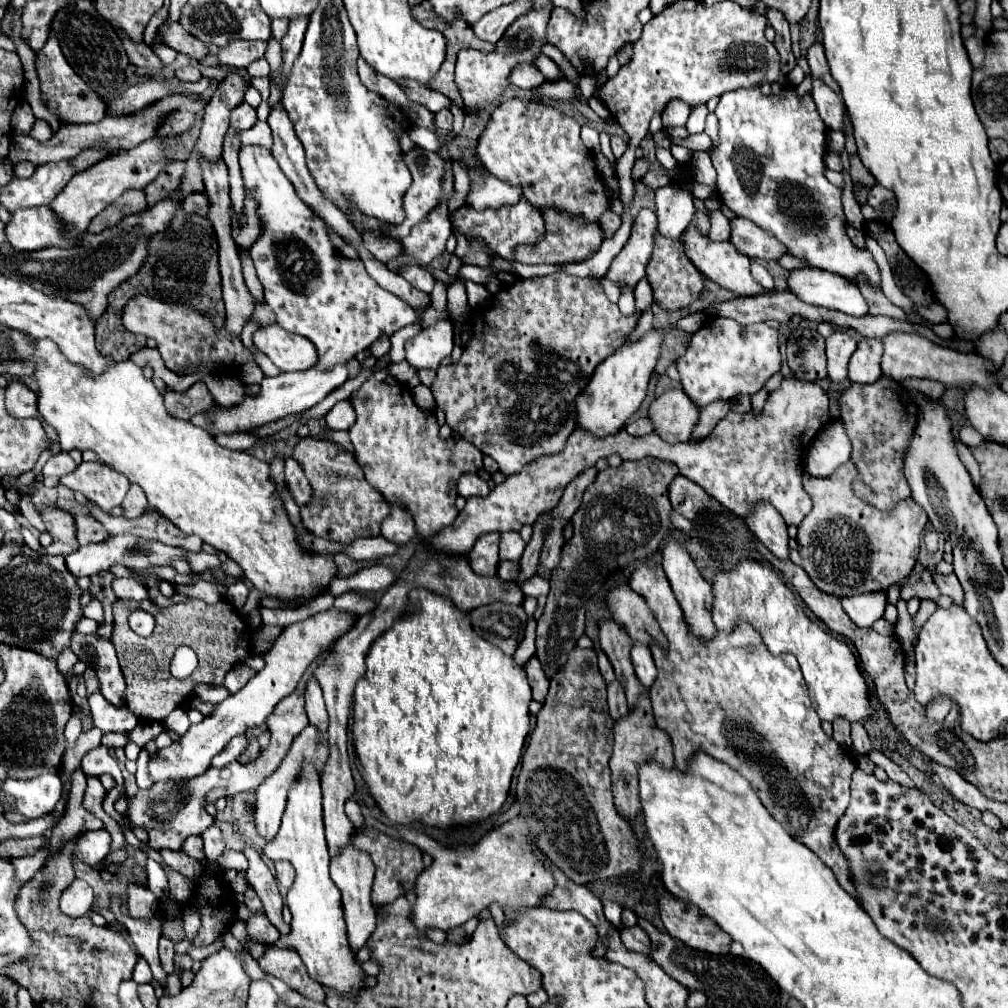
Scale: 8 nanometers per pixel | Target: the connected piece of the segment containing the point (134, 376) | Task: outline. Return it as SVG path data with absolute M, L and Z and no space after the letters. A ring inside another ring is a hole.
M29 338L33 340L33 378L37 382L39 414L59 432L61 450L93 450L105 464L127 474L131 482L145 490L149 504L185 534L195 534L217 550L227 552L229 558L243 568L253 586L267 596L277 596L287 602L303 598L303 602L307 602L325 590L337 568L331 556L309 554L297 544L297 534L287 518L283 502L275 502L275 484L271 482L267 462L247 452L223 448L203 428L171 416L165 410L163 394L143 376L143 368L135 362L125 360L95 374L81 364L69 362L51 338Z

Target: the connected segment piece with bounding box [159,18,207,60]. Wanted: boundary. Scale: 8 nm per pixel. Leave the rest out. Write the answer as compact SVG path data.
M165 18L163 24L159 26L159 34L161 34L163 42L177 52L185 52L197 60L207 56L205 44L201 40L197 40L195 36L191 36L179 22L169 22L169 18Z

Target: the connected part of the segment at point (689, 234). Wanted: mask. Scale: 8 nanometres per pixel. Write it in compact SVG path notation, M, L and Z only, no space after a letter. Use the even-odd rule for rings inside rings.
M693 228L683 234L683 242L685 242L685 252L687 252L689 260L695 264L695 268L699 272L703 272L709 280L717 282L721 288L731 290L733 294L739 294L739 296L759 296L759 294L767 292L767 290L763 290L763 286L759 286L751 278L749 258L743 256L743 254L739 254L735 250L735 246L731 246L731 242L709 242L707 236L699 234Z

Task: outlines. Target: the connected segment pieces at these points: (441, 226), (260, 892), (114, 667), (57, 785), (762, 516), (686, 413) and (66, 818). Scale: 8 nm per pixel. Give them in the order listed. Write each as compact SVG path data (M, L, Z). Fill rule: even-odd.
M447 204L439 206L435 214L429 214L415 230L411 230L411 238L405 238L401 244L405 248L405 256L387 262L387 268L397 272L403 264L429 264L435 256L445 252L445 242L451 236L451 222Z
M243 848L243 854L249 860L247 880L257 890L257 896L261 898L261 902L265 906L267 918L277 926L277 930L281 934L287 934L289 932L289 924L285 924L283 918L281 918L283 898L281 898L281 894L277 890L277 882L275 882L271 870L265 866L265 862L261 860L261 856L253 848Z
M73 634L71 642L73 650L79 654L87 654L91 668L95 668L95 674L99 678L99 690L101 694L113 704L113 706L125 706L125 678L121 674L115 648L109 640L97 638L95 634Z
M47 772L31 780L13 780L3 782L3 794L13 798L15 810L25 818L39 818L53 810L61 798L61 778L57 772Z
M767 504L755 506L755 514L747 518L753 534L769 548L769 552L779 560L789 560L789 534L787 524L781 514Z
M681 388L667 390L649 406L649 418L667 442L687 442L699 422L699 406Z
M79 766L71 776L71 790L65 814L53 830L51 854L57 852L65 840L73 838L81 831L105 828L100 819L83 808L82 801L86 786L86 777Z

